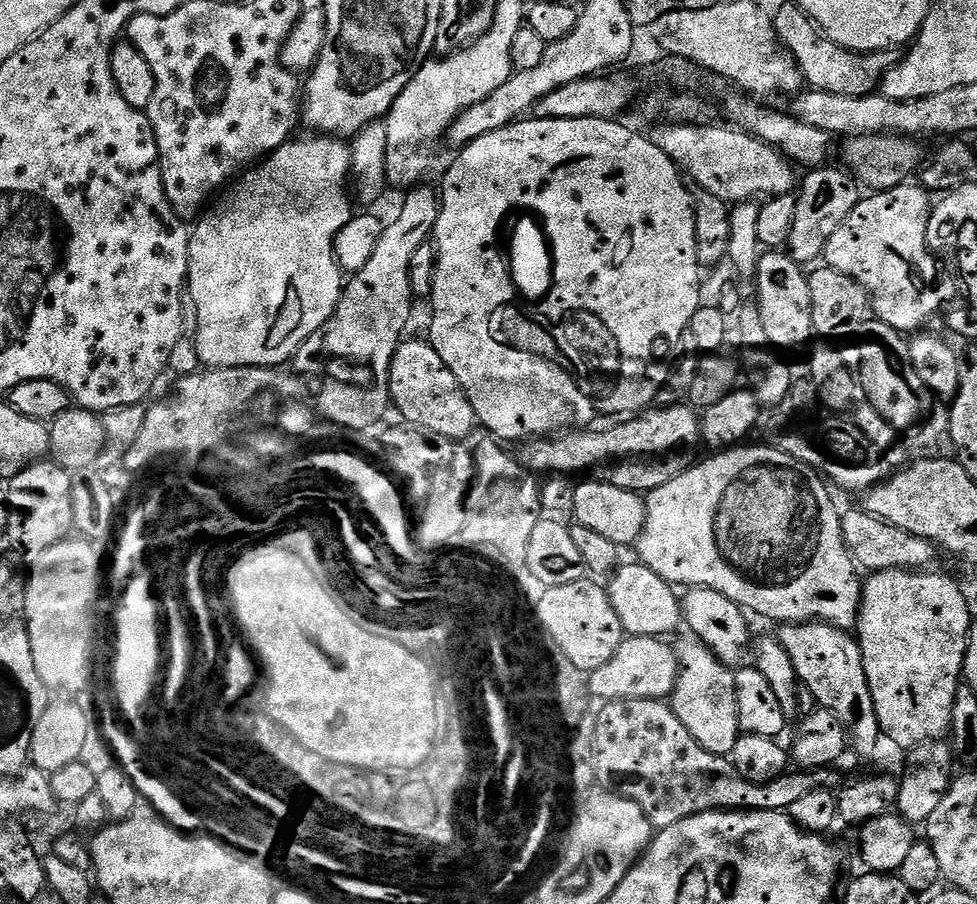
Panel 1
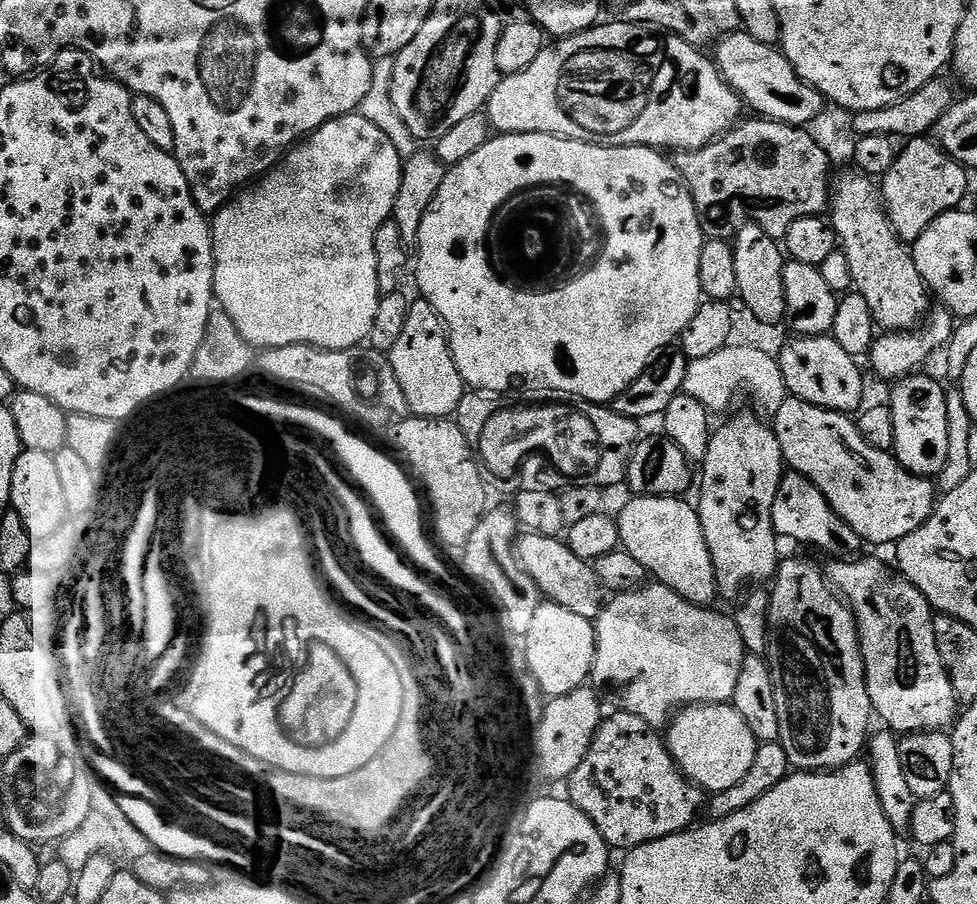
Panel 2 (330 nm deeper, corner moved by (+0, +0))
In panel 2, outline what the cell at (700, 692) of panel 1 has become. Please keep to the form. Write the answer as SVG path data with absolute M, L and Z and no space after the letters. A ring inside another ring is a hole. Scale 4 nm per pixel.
M648 582L633 592L613 595L594 622L596 657L591 683L597 689L608 688L612 684L620 699L619 707L630 714L638 714L642 722L657 730L667 729L674 713L681 708L729 703L734 686L738 686L738 670L742 670L746 653L735 619L731 615L723 616L712 611L716 610L692 604L659 582Z

